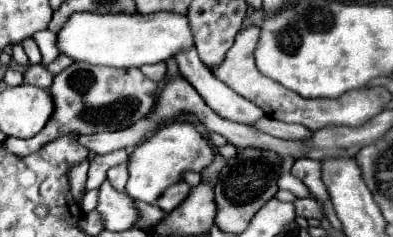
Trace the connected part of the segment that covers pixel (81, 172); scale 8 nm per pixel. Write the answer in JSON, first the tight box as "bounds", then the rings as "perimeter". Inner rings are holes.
{"bounds":[67,158,89,204],"perimeter":[[[85,158],[81,164],[75,164],[75,168],[71,168],[71,172],[67,172],[69,180],[71,180],[71,192],[73,192],[73,198],[77,204],[81,204],[81,198],[83,198],[83,184],[87,180],[87,168],[89,168],[89,160]]]}

